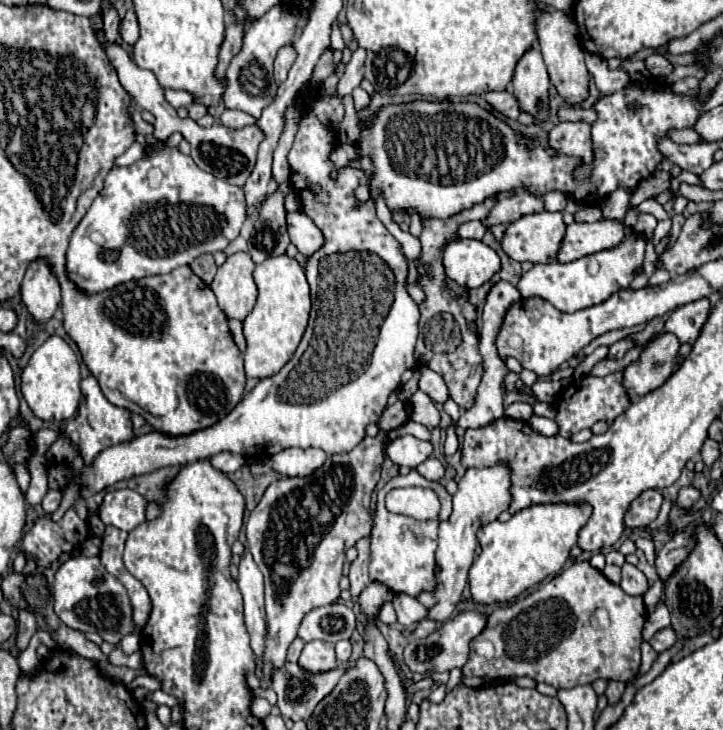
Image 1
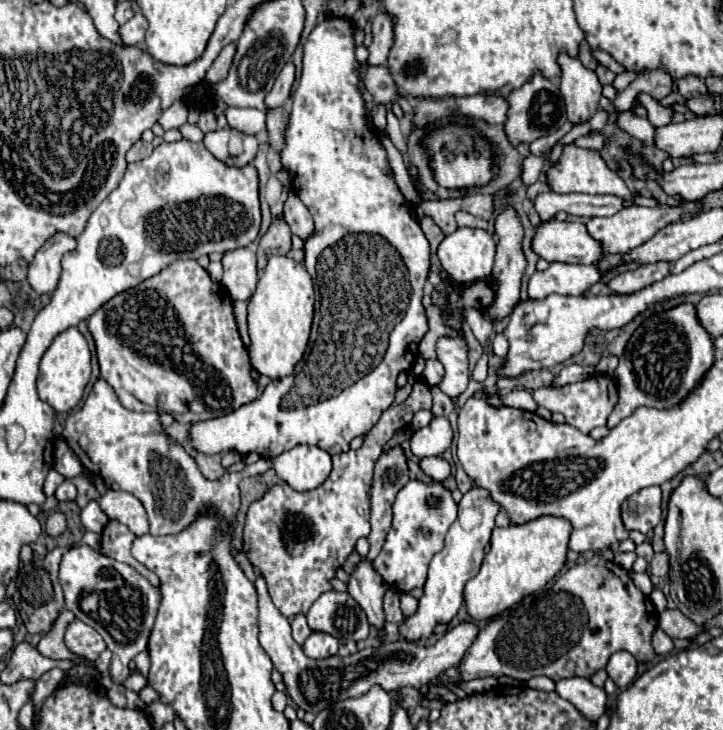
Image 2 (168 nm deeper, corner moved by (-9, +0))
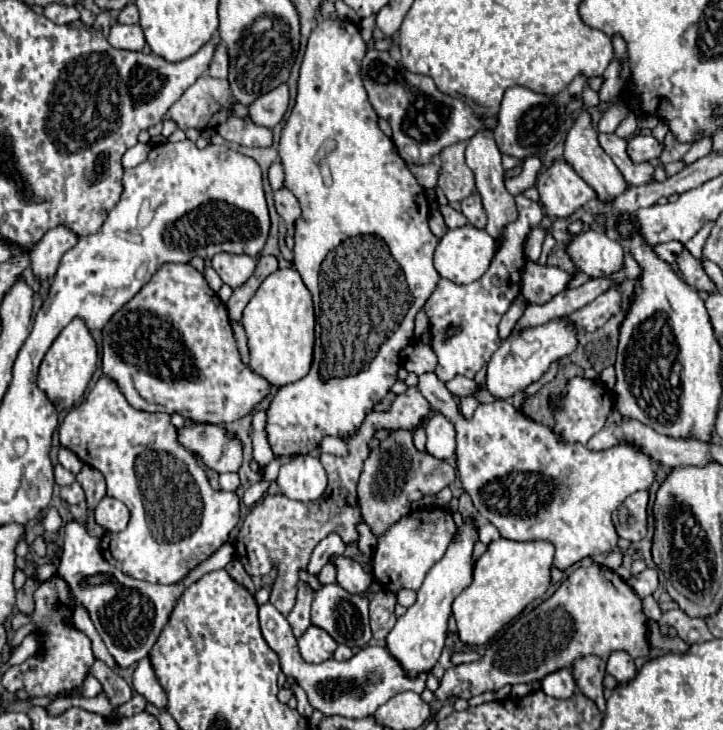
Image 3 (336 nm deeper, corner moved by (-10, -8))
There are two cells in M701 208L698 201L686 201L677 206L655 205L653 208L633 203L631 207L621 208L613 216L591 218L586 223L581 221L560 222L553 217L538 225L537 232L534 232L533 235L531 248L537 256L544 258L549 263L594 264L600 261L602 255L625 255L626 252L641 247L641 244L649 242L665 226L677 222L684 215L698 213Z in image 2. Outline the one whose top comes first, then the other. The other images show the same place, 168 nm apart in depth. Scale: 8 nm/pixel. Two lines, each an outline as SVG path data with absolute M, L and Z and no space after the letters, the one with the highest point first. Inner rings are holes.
M686 201L677 206L661 206L655 207L638 206L635 203L631 207L623 207L613 216L595 217L589 219L585 223L587 233L591 235L593 240L596 240L601 246L602 255L620 254L625 255L626 252L641 247L641 244L649 242L659 230L665 228L671 223L677 222L684 215L698 213L701 210L701 205L698 201Z
M542 221L531 242L533 252L547 262L594 264L602 257L601 246L587 233L581 221Z

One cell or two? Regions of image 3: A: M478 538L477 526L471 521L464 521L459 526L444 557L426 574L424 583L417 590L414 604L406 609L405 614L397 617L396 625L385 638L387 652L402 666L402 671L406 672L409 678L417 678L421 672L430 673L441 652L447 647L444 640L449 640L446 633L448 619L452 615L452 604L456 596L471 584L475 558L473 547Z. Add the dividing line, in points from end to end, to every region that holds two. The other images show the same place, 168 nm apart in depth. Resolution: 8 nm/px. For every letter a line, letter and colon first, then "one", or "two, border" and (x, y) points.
A: one

